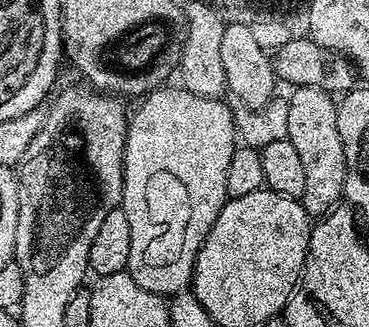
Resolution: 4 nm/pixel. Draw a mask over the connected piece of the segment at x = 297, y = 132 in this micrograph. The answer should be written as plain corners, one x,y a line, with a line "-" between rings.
298,87
291,93
293,95
286,99
287,139
302,157
306,177
306,186
303,187
299,200
310,217
323,217
344,199
346,153
342,149
342,137
338,133
337,104
333,96
321,87

